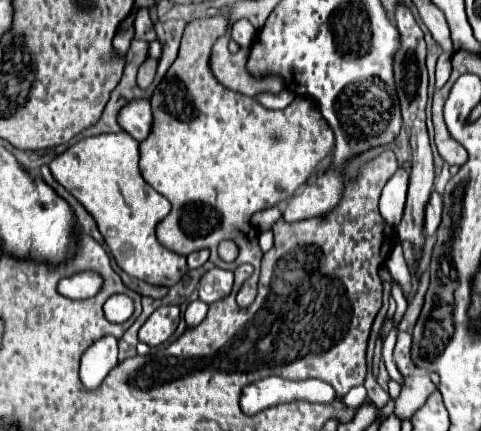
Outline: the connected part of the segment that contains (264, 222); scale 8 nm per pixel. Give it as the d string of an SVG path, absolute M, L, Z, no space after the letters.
M268 208L268 210L252 214L252 226L258 228L258 230L270 230L276 220L280 220L280 210L278 208Z

